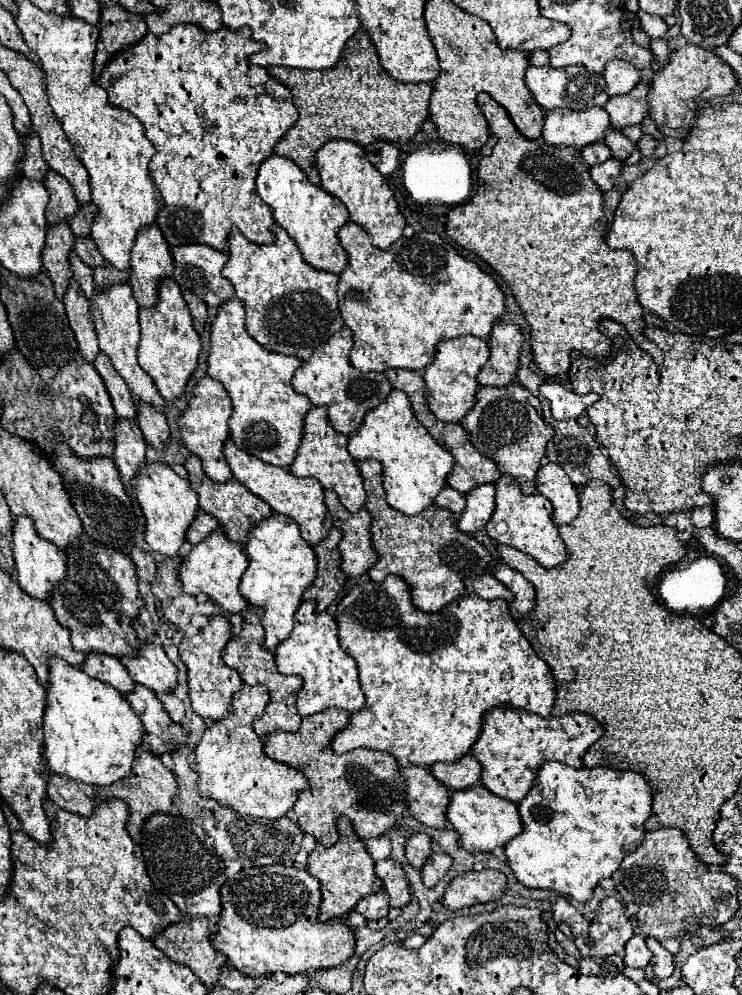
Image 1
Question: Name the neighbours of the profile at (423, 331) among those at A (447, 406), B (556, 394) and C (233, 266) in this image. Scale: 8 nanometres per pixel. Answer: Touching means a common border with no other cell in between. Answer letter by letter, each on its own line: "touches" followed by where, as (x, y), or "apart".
A: touches (450, 338)
B: apart
C: touches (337, 302)

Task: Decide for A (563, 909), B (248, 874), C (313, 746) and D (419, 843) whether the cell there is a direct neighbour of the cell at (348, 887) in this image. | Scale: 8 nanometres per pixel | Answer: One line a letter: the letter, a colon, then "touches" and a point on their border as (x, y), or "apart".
A: apart
B: touches (320, 894)
C: touches (338, 831)
D: apart

